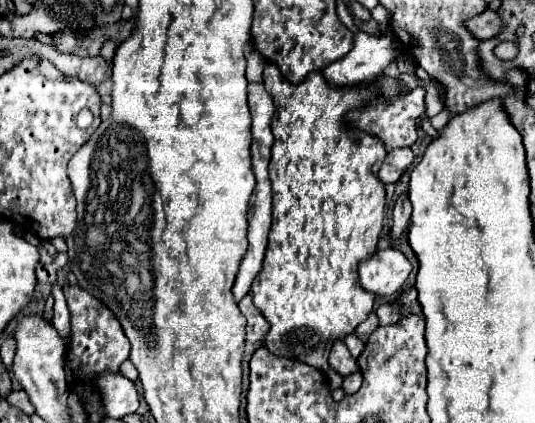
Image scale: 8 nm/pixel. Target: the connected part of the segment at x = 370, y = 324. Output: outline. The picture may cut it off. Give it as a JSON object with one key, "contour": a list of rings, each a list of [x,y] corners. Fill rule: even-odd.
{"contour":[[[370,313],[370,315],[368,315],[368,319],[366,319],[364,323],[360,323],[360,325],[358,325],[358,329],[356,329],[354,333],[356,333],[360,339],[364,339],[364,341],[366,341],[366,339],[368,339],[368,335],[370,335],[376,327],[378,327],[378,319],[376,319],[376,315],[374,315],[374,313]]]}

